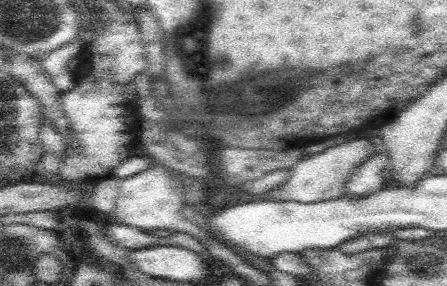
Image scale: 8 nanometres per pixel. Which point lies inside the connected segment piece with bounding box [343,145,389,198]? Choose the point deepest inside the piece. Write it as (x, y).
(367, 178)

